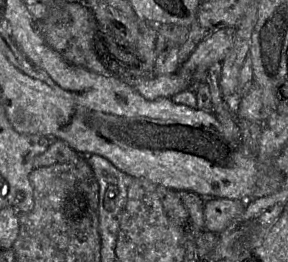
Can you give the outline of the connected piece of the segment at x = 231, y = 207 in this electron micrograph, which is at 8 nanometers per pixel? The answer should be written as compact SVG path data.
M204 198L205 229L219 234L239 216L245 208L245 202L227 198Z

